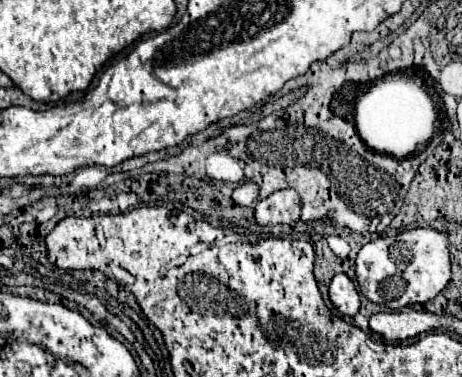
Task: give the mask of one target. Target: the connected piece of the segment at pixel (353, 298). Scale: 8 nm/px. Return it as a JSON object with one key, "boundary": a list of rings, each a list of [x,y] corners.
{"boundary":[[[338,273],[332,277],[328,285],[328,297],[342,315],[354,317],[360,309],[360,293],[344,273]]]}

